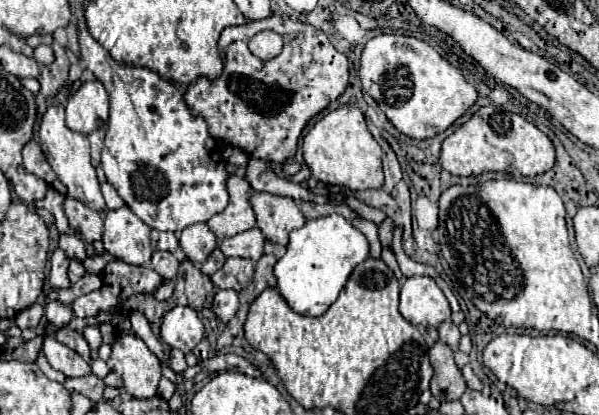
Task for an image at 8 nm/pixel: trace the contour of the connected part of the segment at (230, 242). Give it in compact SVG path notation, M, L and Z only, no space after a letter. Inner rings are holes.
M251 228L221 240L219 248L227 258L235 256L235 258L249 258L257 262L263 256L263 244L265 244L263 232L259 228Z

